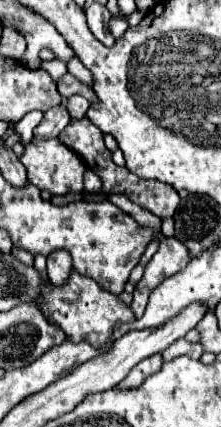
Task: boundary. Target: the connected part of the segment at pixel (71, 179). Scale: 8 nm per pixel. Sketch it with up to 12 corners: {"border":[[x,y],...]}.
{"border":[[33,138],[21,162],[51,194],[83,190],[85,164],[59,138]]}

